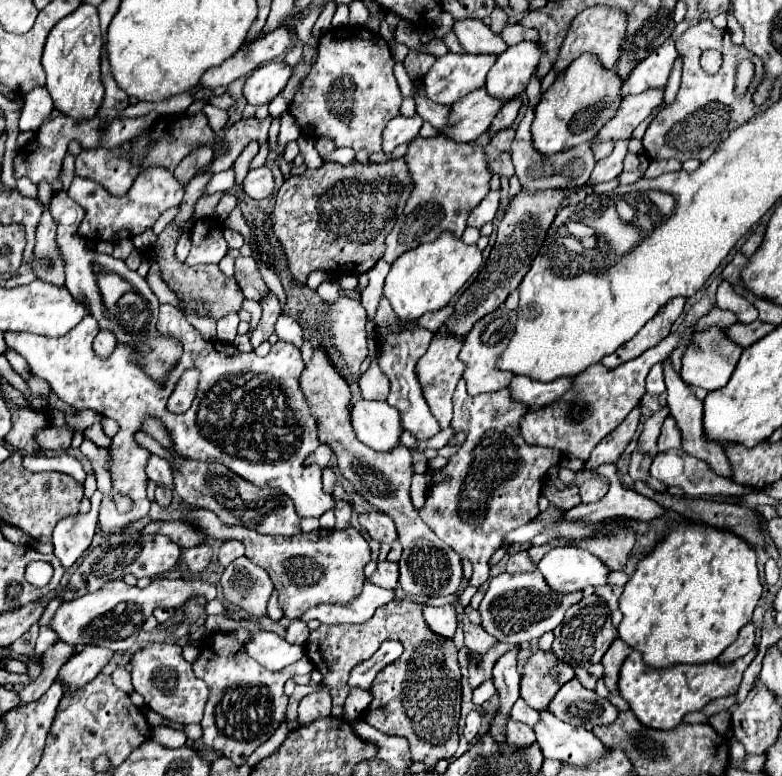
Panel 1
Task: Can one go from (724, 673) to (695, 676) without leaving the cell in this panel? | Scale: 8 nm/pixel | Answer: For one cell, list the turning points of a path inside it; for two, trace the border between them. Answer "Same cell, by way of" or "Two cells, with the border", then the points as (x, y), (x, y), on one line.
Same cell, by way of (710, 676)

